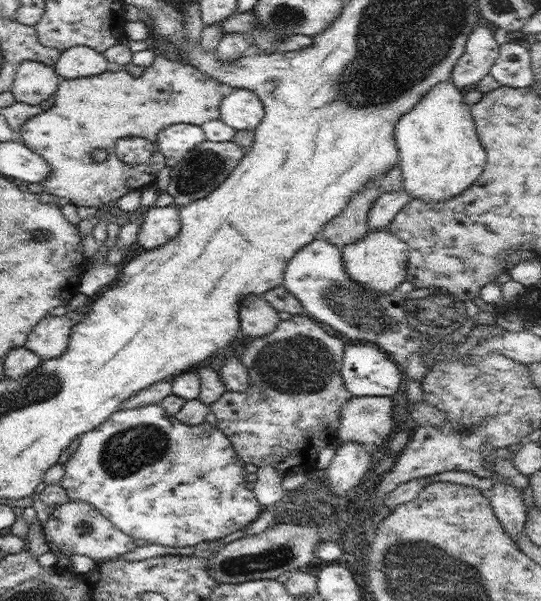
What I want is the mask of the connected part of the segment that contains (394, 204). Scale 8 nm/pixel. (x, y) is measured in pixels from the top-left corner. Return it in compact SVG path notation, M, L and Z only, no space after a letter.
M402 188L397 192L381 192L371 205L368 225L371 229L382 230L389 226L395 215L409 202L410 196Z

